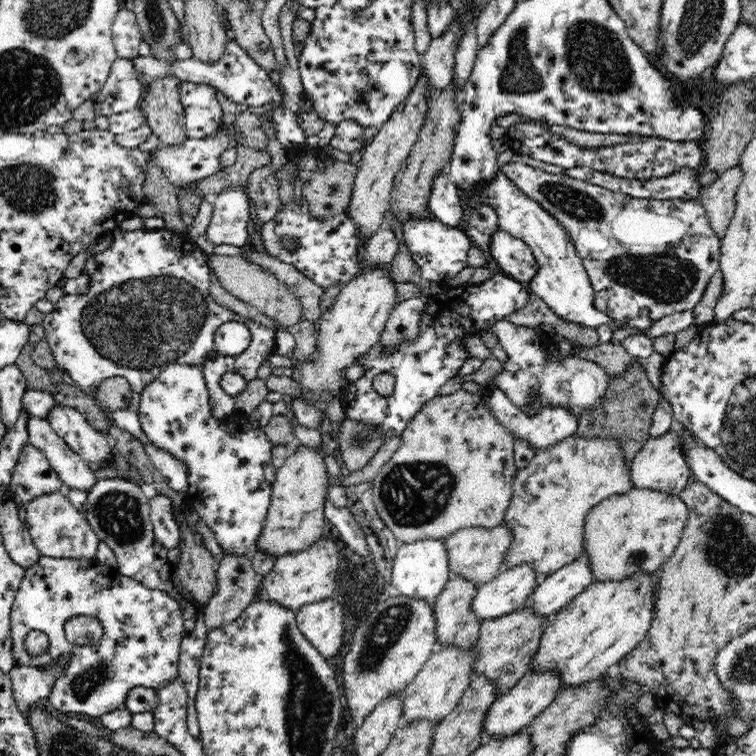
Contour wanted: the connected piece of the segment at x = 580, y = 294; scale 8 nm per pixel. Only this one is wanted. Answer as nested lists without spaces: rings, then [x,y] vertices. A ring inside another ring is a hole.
[[[498,170],[492,180],[474,184],[472,194],[480,198],[480,202],[496,210],[498,226],[502,231],[524,241],[532,249],[532,256],[537,264],[536,276],[532,276],[532,280],[526,285],[530,293],[539,296],[560,318],[580,326],[597,329],[610,322],[611,318],[594,304],[595,295],[591,279],[567,229],[550,212],[544,210],[536,200],[526,196],[501,170]]]

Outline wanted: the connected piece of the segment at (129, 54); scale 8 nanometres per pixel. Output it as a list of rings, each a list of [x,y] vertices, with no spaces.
[[[126,2],[117,13],[111,34],[119,58],[133,60],[139,56],[139,46],[143,37],[135,13]]]

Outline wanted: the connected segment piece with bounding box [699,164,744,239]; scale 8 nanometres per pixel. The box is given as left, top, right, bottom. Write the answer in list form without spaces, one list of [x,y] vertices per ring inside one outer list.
[[[740,165],[723,172],[713,183],[700,189],[700,202],[706,211],[713,231],[720,239],[724,238],[728,225],[735,213],[735,196],[744,173]]]

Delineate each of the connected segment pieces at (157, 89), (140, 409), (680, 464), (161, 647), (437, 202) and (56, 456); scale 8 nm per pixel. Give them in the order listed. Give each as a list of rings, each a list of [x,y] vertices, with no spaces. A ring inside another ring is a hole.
[[[167,77],[144,85],[139,107],[146,115],[146,124],[160,140],[160,146],[181,146],[185,135],[185,114],[180,100],[178,77]]]
[[[169,364],[148,386],[144,386],[144,390],[140,392],[140,404],[137,405],[137,414],[140,415],[140,428],[144,434],[148,435],[148,439],[152,445],[160,448],[160,450],[168,451],[168,454],[180,459],[188,465],[188,482],[189,488],[186,493],[186,498],[192,498],[193,504],[196,505],[197,511],[200,513],[202,521],[214,533],[218,544],[224,550],[224,553],[234,556],[245,556],[249,552],[256,552],[258,550],[257,540],[260,538],[264,530],[264,522],[268,516],[268,510],[272,498],[272,484],[274,484],[277,468],[272,466],[272,446],[271,440],[261,428],[252,428],[250,414],[244,414],[241,410],[236,410],[236,401],[234,402],[234,411],[226,417],[216,417],[211,411],[210,396],[207,389],[207,381],[203,375],[202,365],[200,364]]]
[[[674,426],[662,436],[652,436],[635,454],[630,464],[631,481],[636,489],[655,489],[662,493],[680,495],[691,475],[686,461],[686,442]]]
[[[41,557],[36,565],[25,570],[24,578],[20,582],[20,588],[16,592],[14,602],[11,608],[10,615],[10,627],[12,636],[12,654],[16,664],[26,665],[29,667],[46,667],[50,663],[58,663],[62,656],[68,655],[68,662],[62,664],[57,672],[56,680],[53,681],[52,690],[49,693],[49,700],[55,708],[57,708],[61,714],[66,714],[68,712],[74,712],[74,714],[88,714],[88,716],[94,716],[96,718],[101,717],[107,712],[115,711],[117,708],[122,708],[125,706],[126,695],[128,691],[135,686],[145,686],[146,688],[153,688],[160,686],[167,686],[175,676],[179,674],[179,654],[181,649],[181,641],[185,635],[185,629],[183,628],[183,611],[179,602],[172,598],[167,592],[160,589],[150,589],[146,588],[143,584],[136,582],[134,579],[128,578],[119,572],[116,568],[108,568],[102,565],[96,558],[89,559],[88,561],[76,558],[67,557]],[[84,615],[87,617],[96,617],[103,622],[104,634],[101,640],[98,642],[88,645],[88,646],[76,646],[70,643],[65,638],[64,626],[73,616]],[[32,630],[38,630],[44,632],[48,635],[48,640],[50,641],[50,646],[47,652],[40,654],[39,656],[34,656],[28,653],[24,642],[28,633]]]
[[[440,171],[435,176],[434,190],[428,203],[428,215],[449,227],[460,226],[464,210],[462,209],[459,187],[448,180],[448,174]]]
[[[30,415],[27,418],[27,431],[29,443],[44,452],[48,464],[60,477],[64,492],[76,488],[90,494],[94,490],[98,478],[92,466],[57,435],[46,419]]]

